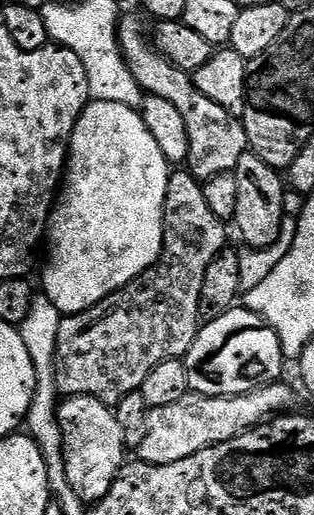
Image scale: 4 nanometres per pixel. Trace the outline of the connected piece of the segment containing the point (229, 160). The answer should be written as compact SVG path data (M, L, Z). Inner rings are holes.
M122 16L117 22L117 38L121 44L121 54L135 79L146 94L167 99L183 115L183 123L189 136L189 159L187 172L198 181L210 181L220 173L232 173L239 159L250 152L245 122L242 118L232 117L219 103L207 99L199 87L195 87L192 76L175 67L165 58L141 32L145 25L137 17Z

